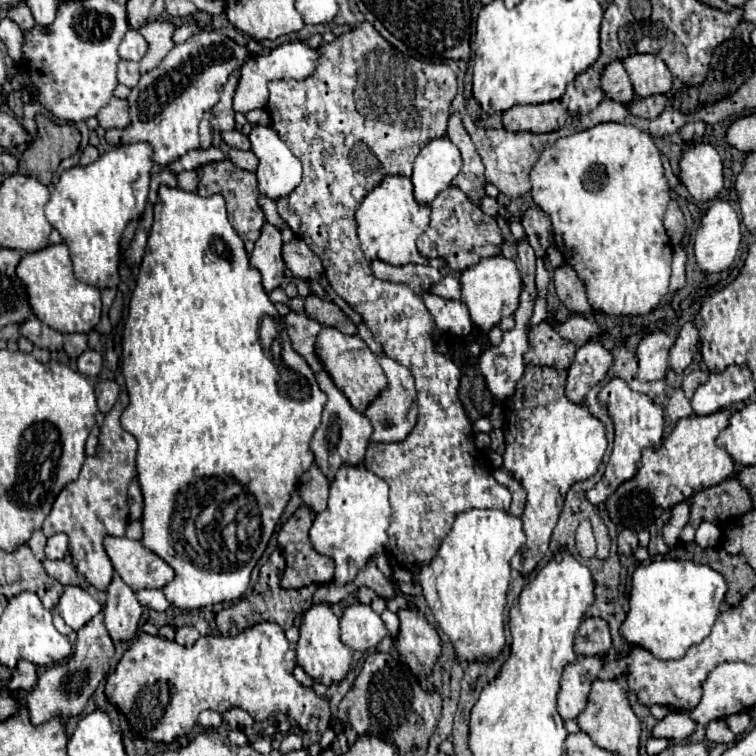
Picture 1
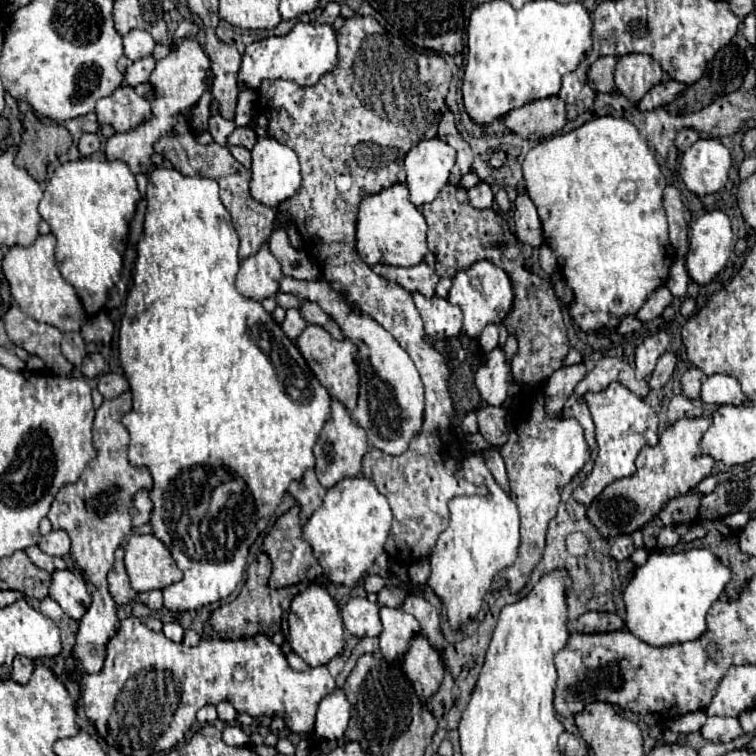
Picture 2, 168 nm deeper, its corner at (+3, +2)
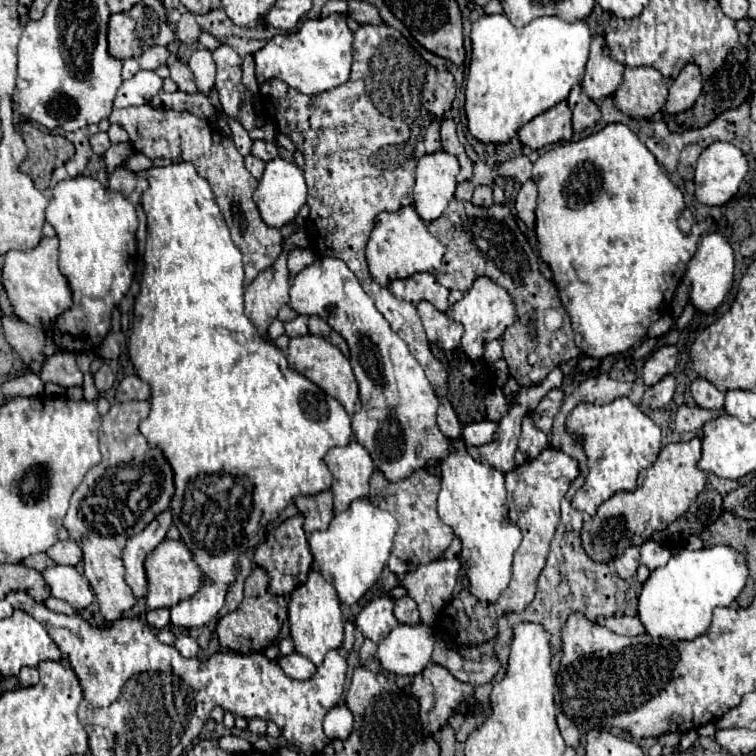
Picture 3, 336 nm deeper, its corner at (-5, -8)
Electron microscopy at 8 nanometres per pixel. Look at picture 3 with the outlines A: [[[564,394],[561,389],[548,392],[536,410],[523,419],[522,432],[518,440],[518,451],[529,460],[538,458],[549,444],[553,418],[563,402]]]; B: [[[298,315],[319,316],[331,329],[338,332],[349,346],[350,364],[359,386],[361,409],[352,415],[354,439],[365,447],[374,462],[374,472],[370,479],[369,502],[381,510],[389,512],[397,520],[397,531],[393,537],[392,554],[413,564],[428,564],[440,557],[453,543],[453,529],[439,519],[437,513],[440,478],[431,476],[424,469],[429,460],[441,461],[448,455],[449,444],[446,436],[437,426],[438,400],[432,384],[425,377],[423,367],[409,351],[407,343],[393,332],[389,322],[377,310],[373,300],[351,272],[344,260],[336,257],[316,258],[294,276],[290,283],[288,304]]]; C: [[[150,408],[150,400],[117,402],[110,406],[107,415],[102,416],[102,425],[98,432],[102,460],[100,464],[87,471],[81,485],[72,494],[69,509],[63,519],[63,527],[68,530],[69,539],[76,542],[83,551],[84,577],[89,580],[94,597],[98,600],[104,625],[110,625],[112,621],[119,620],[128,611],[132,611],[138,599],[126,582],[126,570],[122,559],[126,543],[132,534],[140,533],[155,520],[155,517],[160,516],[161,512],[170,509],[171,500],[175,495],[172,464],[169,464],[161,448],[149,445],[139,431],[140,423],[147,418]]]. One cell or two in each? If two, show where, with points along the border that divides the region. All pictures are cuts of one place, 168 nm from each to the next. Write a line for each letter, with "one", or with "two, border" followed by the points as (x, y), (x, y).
A: two, border (534, 413), (532, 415), (532, 422), (548, 435)
B: two, border (374, 469), (393, 482), (407, 477), (416, 469), (423, 469)
C: one

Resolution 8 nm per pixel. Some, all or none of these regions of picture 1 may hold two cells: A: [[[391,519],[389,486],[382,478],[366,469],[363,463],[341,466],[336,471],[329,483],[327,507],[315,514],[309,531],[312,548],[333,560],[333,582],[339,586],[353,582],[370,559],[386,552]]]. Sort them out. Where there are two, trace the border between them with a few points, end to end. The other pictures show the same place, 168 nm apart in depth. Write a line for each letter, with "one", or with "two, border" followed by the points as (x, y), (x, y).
A: one

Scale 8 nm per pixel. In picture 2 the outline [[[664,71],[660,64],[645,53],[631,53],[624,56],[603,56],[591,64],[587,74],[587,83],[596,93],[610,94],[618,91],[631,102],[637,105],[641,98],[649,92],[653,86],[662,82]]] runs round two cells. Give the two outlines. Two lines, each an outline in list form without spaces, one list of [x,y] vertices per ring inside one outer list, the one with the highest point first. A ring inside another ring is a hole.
[[[650,54],[618,56],[615,67],[616,91],[637,105],[646,92],[662,82],[663,73],[660,64]]]
[[[603,56],[591,64],[587,74],[587,83],[596,93],[610,94],[616,91],[615,67],[618,57]]]

